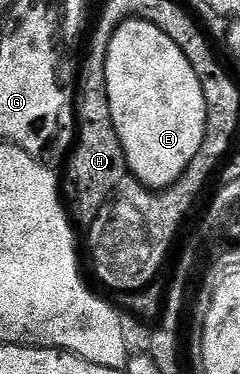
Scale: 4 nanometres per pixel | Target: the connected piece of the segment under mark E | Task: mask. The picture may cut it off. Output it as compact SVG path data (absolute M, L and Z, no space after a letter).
M144 18L124 20L119 26L119 30L115 30L115 34L111 38L111 46L107 50L106 84L107 98L111 102L111 118L115 122L119 142L123 146L125 157L129 163L129 172L150 190L172 188L175 181L187 170L187 166L191 166L195 154L199 154L199 146L203 146L205 141L205 125L209 123L209 111L207 102L203 98L203 86L199 82L195 70L191 70L191 62L187 62L187 54L183 54L183 50L179 50L179 46L175 46L175 42L171 42L171 38L167 38L167 34L163 34L163 30L159 30L159 26L155 26L152 20Z

